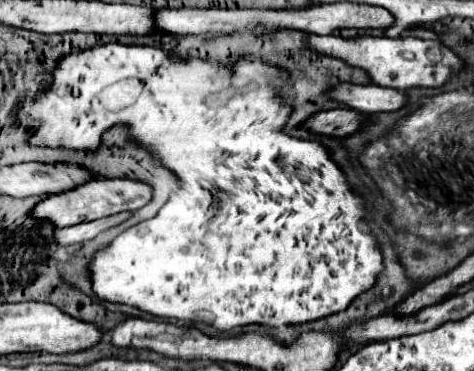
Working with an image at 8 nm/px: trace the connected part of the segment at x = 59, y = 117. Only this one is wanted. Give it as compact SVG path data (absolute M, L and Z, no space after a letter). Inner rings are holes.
M106 43L98 45L92 49L68 53L58 59L54 73L54 83L50 89L36 97L26 97L16 111L16 121L22 125L26 131L30 131L30 145L36 147L54 147L54 149L66 149L66 151L98 151L102 143L102 135L122 123L128 129L128 141L140 145L144 151L148 151L158 163L161 163L166 169L174 171L176 177L180 180L180 187L176 195L168 199L168 203L158 211L156 217L146 219L134 227L128 227L120 235L116 235L106 247L98 249L90 263L90 281L92 281L92 291L100 301L116 303L116 305L130 305L136 307L148 315L160 317L160 319L174 319L182 323L206 323L212 325L214 329L226 333L232 331L234 327L246 327L246 325L266 325L266 327L288 327L288 325L304 325L308 321L324 319L328 315L344 311L358 295L370 291L384 269L380 245L374 235L368 235L358 229L356 219L356 193L352 191L344 171L336 161L330 157L330 149L320 143L320 141L304 141L298 137L290 137L282 133L284 125L288 123L292 115L292 107L286 105L278 89L286 85L288 81L288 71L266 65L260 57L256 55L242 55L234 63L222 63L214 59L198 59L198 57L186 57L180 59L178 55L166 51L164 47L150 47L150 45L122 45L122 43ZM204 181L212 181L220 187L220 207L214 211L210 217L212 205L214 205L214 195L204 189Z

